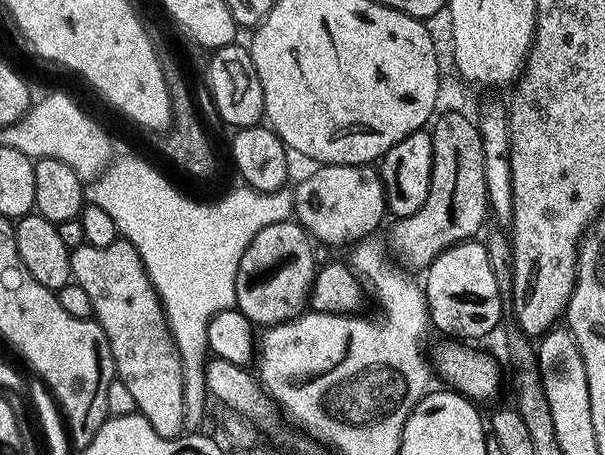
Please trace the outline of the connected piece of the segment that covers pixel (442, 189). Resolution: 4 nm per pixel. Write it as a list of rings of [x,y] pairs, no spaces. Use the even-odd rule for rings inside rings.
[[[445,111],[430,123],[433,162],[429,194],[417,212],[391,222],[394,257],[412,271],[422,271],[450,246],[474,239],[483,221],[489,218],[481,132],[476,119],[469,115],[464,111]]]

